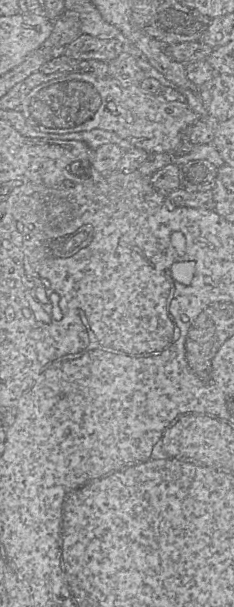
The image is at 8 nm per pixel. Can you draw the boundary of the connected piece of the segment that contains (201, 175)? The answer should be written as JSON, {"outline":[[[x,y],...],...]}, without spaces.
{"outline":[[[193,160],[180,167],[180,188],[189,192],[209,191],[214,187],[217,167],[207,160]]]}

